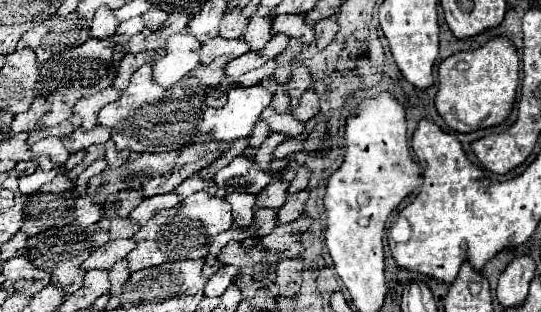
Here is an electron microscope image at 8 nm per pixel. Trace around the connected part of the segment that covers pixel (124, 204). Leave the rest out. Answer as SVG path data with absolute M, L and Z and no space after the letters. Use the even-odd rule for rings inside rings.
M129 189L123 193L123 198L117 203L117 217L127 217L133 207L137 207L144 199L141 189Z

